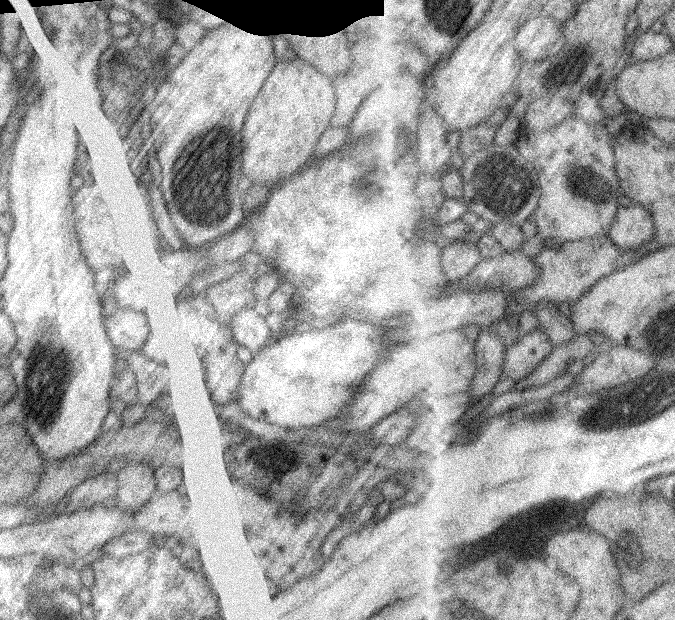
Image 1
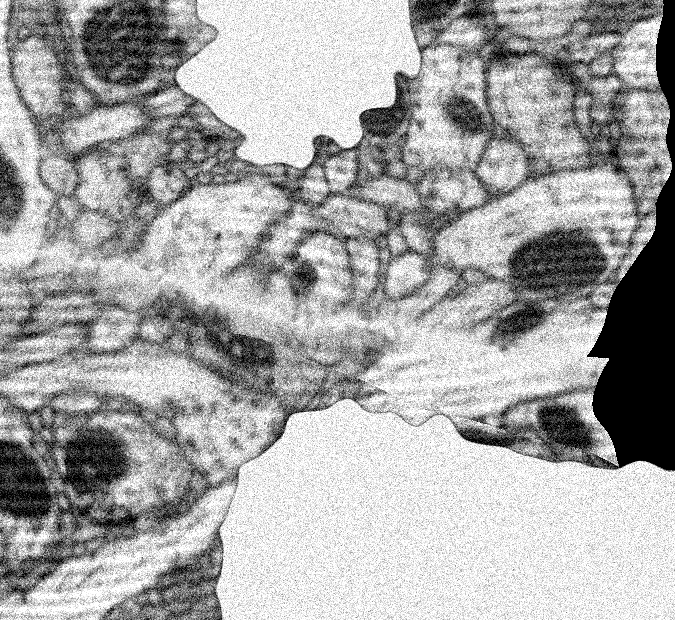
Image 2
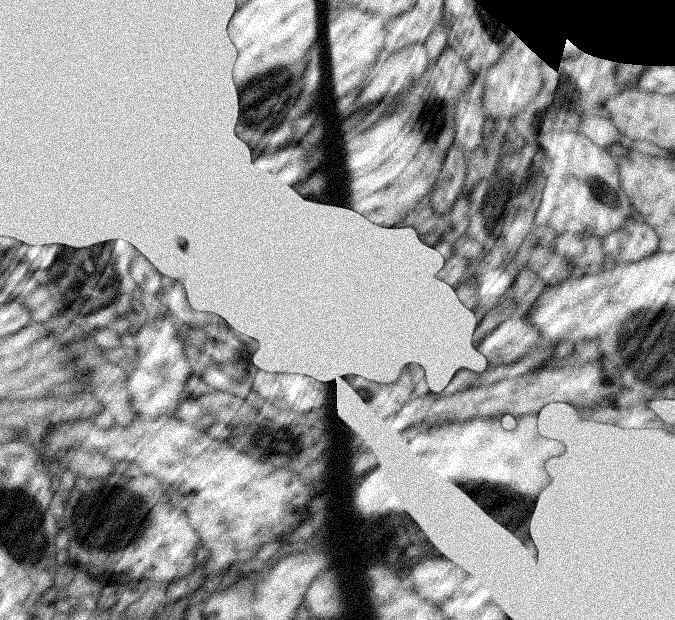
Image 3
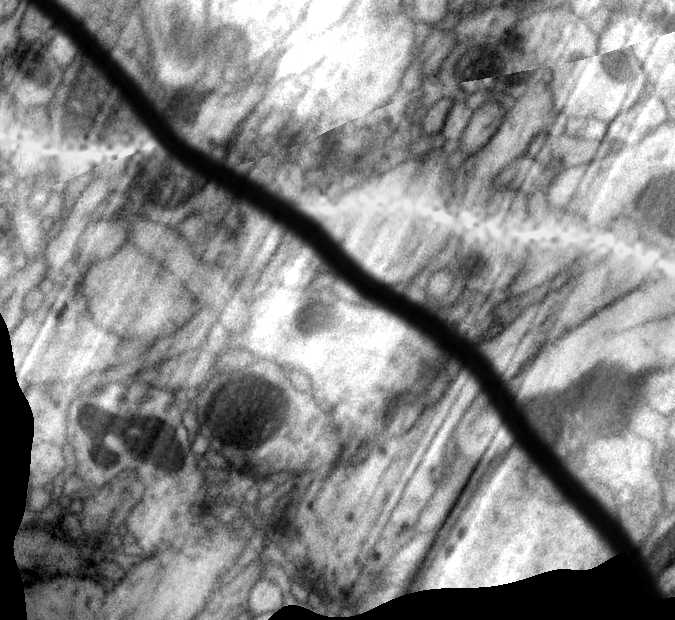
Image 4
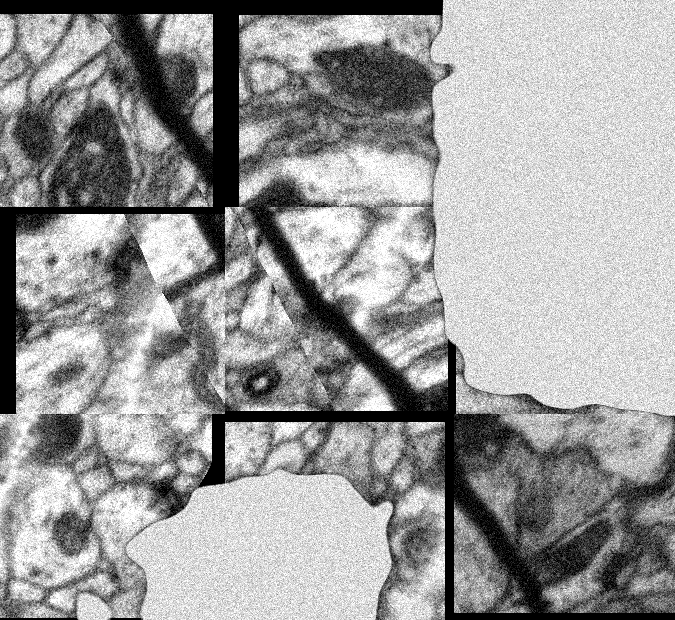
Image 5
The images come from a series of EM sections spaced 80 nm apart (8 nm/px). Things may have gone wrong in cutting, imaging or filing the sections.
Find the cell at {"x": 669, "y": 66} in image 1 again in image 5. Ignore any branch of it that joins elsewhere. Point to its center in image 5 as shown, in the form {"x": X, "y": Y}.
{"x": 126, "y": 431}

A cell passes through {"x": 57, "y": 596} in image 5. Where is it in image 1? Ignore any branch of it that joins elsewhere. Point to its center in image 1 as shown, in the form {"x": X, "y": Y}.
{"x": 634, "y": 227}

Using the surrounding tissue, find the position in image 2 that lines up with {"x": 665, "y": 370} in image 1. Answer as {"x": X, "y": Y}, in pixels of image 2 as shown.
{"x": 536, "y": 296}

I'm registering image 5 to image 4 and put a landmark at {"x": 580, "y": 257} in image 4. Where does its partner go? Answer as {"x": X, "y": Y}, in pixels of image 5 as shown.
{"x": 245, "y": 98}

